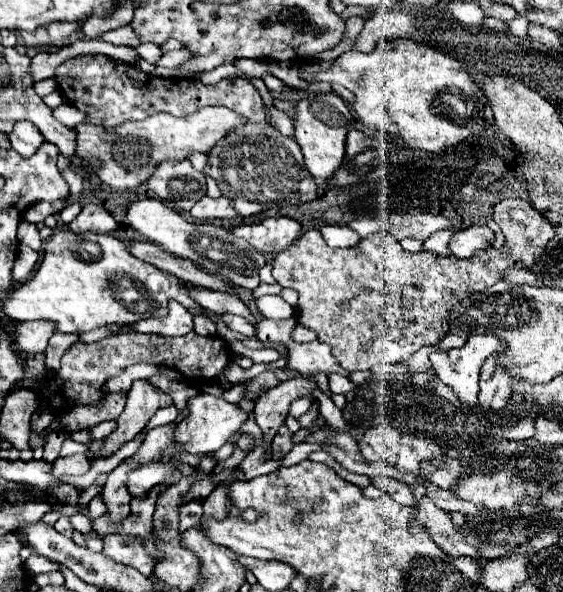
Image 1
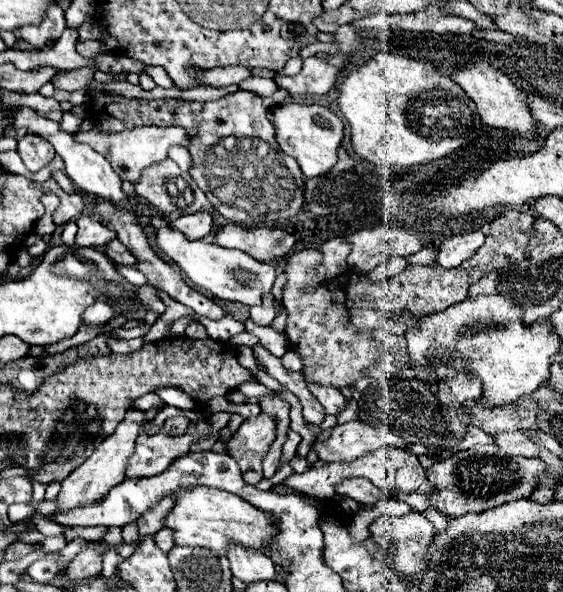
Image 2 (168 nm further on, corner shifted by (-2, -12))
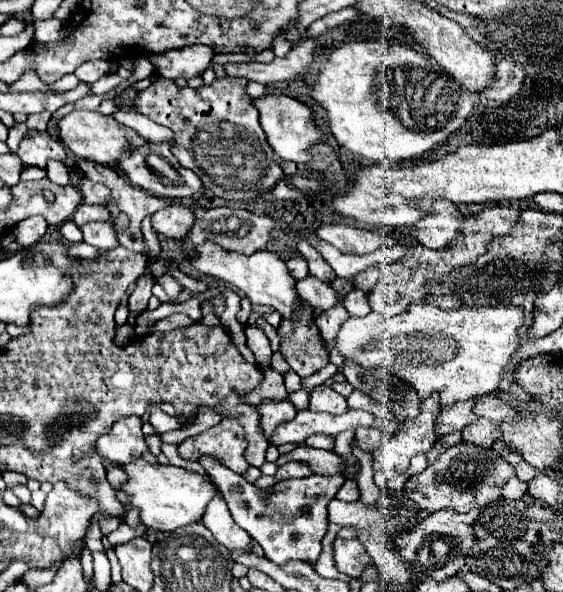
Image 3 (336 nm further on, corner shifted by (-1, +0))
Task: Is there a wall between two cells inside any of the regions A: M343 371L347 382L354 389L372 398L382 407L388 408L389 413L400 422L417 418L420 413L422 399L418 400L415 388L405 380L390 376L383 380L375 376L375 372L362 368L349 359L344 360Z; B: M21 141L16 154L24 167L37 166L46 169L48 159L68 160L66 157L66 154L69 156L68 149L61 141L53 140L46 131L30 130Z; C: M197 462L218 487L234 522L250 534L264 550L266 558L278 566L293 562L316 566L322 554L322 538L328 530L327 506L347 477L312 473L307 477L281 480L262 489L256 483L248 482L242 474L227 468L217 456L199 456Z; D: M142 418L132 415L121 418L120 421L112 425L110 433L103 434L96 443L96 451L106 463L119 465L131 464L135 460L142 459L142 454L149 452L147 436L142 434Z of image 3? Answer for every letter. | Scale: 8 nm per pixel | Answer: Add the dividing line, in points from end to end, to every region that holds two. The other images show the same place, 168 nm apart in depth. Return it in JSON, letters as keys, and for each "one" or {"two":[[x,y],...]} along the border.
{"A":"one","B":"one","C":"one","D":"one"}

